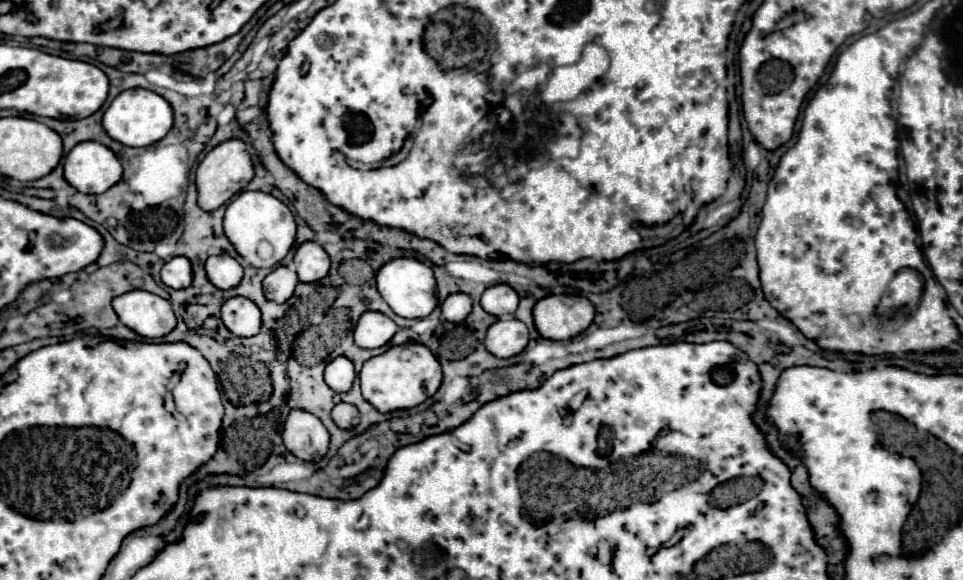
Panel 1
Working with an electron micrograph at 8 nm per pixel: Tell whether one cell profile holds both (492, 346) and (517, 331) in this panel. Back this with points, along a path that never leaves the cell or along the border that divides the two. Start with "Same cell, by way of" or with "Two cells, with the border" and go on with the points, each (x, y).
Same cell, by way of (504, 335)

